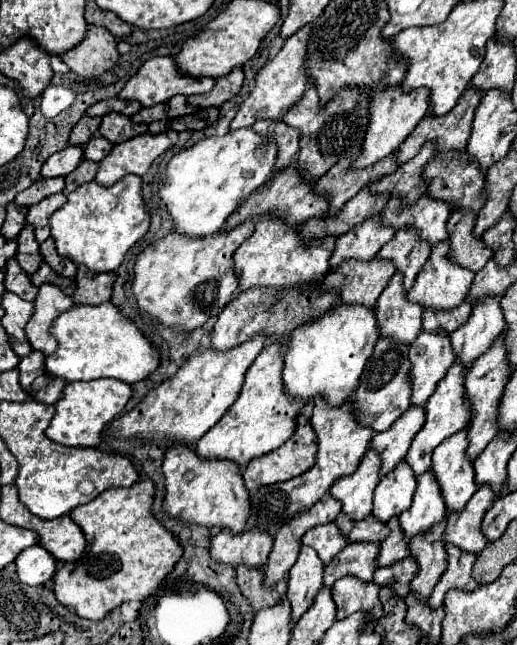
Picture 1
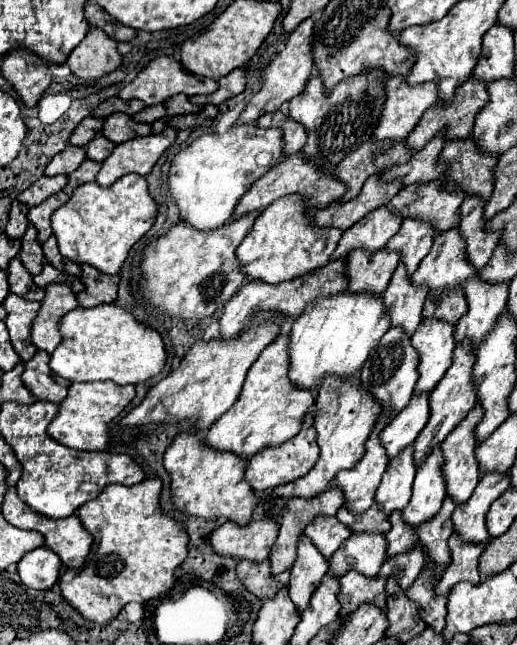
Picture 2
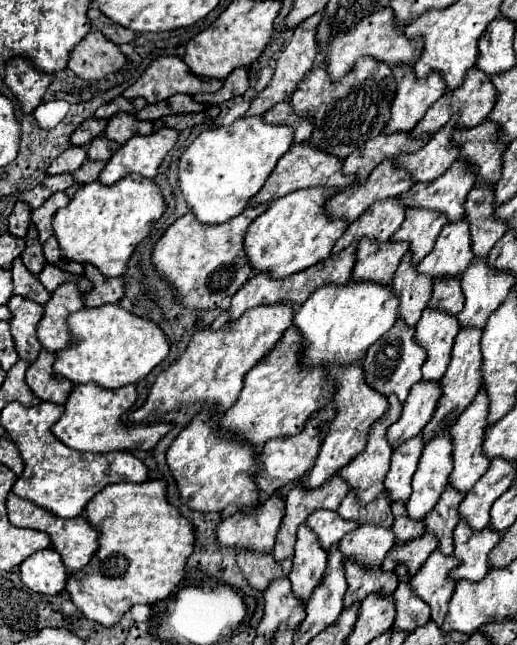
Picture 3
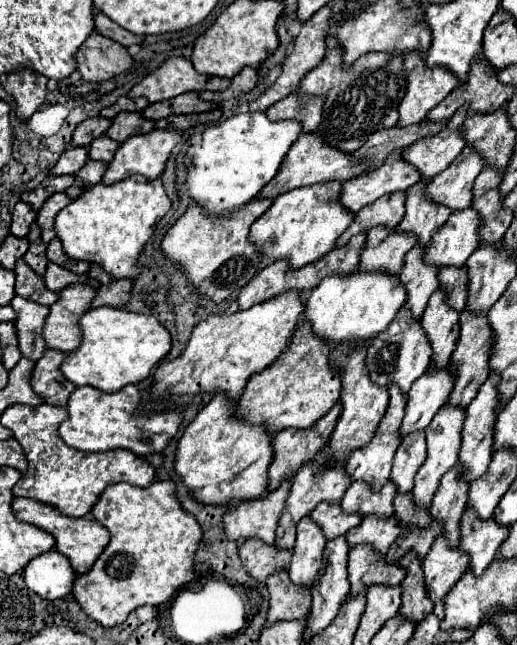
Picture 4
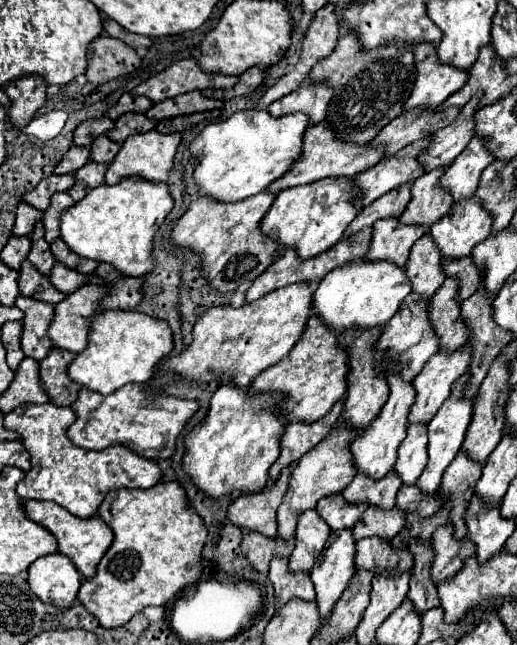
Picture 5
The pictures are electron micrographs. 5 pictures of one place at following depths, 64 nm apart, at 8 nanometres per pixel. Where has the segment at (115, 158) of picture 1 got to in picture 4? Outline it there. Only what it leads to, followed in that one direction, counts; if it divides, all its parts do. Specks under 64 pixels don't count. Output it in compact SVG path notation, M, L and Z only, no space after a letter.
M152 130L148 134L128 138L118 148L102 182L116 184L132 174L142 174L150 180L160 178L178 142L180 132L176 130Z

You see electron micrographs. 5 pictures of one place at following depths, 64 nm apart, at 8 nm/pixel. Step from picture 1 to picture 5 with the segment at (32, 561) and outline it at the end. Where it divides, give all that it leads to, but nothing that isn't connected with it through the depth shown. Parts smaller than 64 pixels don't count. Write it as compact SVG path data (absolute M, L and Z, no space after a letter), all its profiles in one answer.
M62 554L38 558L28 568L28 582L32 592L44 602L60 610L70 608L82 584L78 568Z

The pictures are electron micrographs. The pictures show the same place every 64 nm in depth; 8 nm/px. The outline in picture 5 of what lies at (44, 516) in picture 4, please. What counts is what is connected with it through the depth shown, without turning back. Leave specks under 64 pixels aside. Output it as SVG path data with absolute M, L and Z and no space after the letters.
M48 500L24 502L24 512L28 514L30 520L42 524L44 528L48 528L54 534L54 538L58 540L58 552L68 556L74 562L74 566L84 574L84 578L92 578L96 574L96 566L100 564L102 554L110 548L110 544L114 540L112 528L100 516L80 520L78 516L72 516L68 510L64 510L56 502L48 502Z

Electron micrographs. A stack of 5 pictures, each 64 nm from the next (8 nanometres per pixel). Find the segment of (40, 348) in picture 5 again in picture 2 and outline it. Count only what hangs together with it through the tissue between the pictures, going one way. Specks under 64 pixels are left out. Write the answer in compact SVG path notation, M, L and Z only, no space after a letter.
M10 294L2 306L8 310L6 326L10 332L12 346L16 350L16 354L22 358L22 362L28 362L38 350L30 340L30 328L32 328L34 318L38 316L40 302L24 300L16 294Z

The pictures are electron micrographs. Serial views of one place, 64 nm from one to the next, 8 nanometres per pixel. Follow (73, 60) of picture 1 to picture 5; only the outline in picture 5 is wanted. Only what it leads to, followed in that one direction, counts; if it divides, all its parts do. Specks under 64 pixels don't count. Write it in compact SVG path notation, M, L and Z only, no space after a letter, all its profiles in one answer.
M100 36L90 46L86 78L92 84L104 84L118 76L134 72L142 64L138 52L112 36Z

